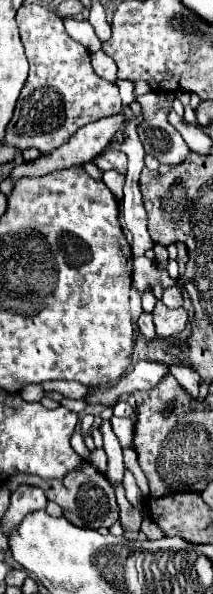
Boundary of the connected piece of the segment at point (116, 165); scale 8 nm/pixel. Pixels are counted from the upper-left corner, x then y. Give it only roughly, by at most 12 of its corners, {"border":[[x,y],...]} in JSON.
{"border":[[105,149],[93,163],[103,171],[127,171],[127,157]]}

